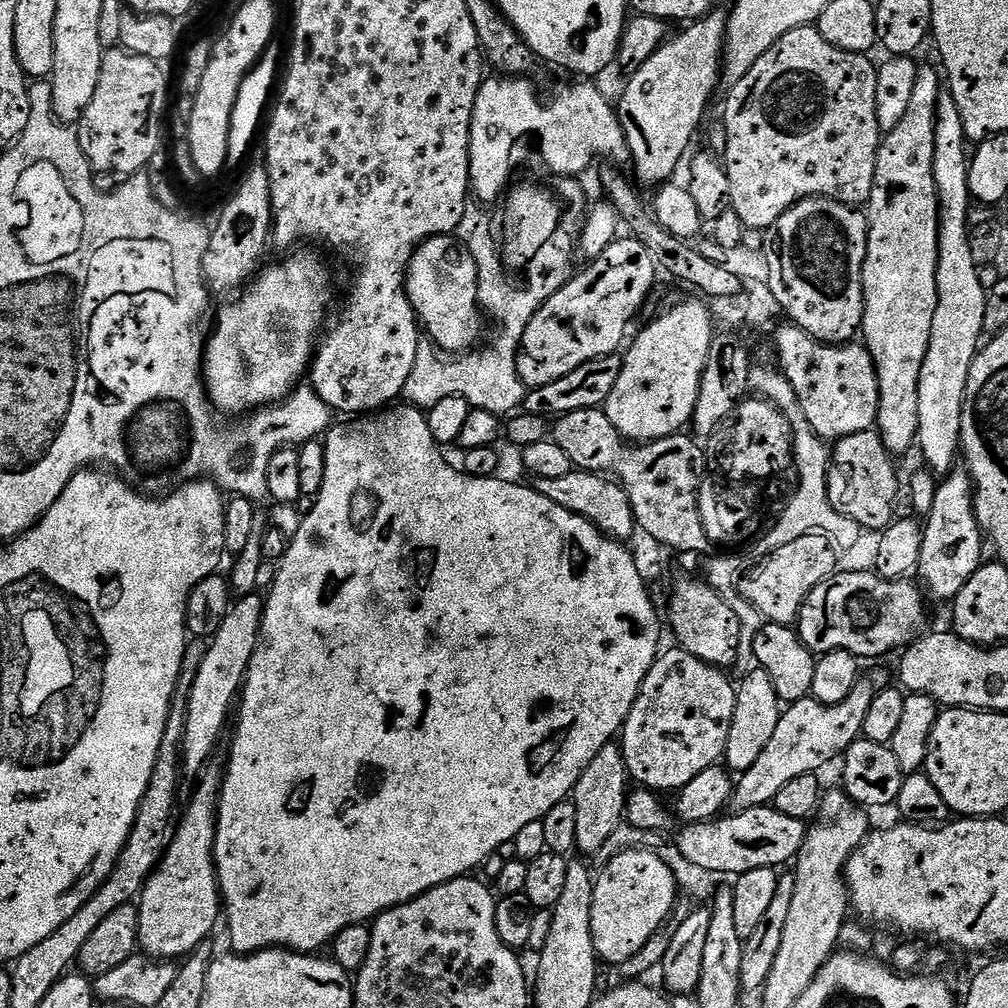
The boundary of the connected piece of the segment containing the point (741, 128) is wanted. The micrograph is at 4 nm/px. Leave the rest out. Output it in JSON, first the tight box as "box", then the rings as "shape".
{"box":[722,26,882,229],"shape":[[[805,26],[790,30],[790,34],[783,36],[727,93],[728,101],[724,104],[724,128],[728,131],[728,137],[724,140],[724,156],[722,163],[726,174],[730,178],[730,202],[731,211],[741,220],[745,229],[771,229],[773,224],[786,214],[799,200],[805,200],[811,196],[828,196],[831,200],[840,200],[844,204],[853,206],[867,205],[872,187],[874,186],[874,170],[882,133],[878,126],[878,110],[876,109],[876,95],[878,94],[878,78],[876,77],[877,65],[868,61],[869,57],[862,52],[847,52],[822,38],[819,27]]]}

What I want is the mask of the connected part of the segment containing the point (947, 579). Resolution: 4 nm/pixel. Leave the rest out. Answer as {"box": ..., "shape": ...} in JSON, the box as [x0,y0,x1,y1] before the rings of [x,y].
{"box":[919,467,986,602],"shape":[[[967,467],[953,468],[937,483],[934,506],[926,518],[923,529],[919,579],[931,599],[933,596],[936,600],[951,602],[960,593],[962,586],[966,586],[966,582],[970,582],[970,578],[980,568],[982,544],[986,537],[976,517],[972,473]]]}

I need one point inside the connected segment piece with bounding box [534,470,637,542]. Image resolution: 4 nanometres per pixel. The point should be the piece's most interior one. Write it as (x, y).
(600, 499)

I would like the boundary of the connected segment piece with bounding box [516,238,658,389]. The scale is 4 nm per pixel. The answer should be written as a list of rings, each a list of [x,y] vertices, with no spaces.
[[[634,238],[627,239],[613,240],[600,256],[589,263],[592,264],[589,268],[581,272],[579,269],[562,290],[536,309],[526,326],[520,352],[516,356],[520,380],[529,389],[546,386],[594,358],[621,351],[624,335],[651,294],[658,273],[656,259],[650,250]]]

